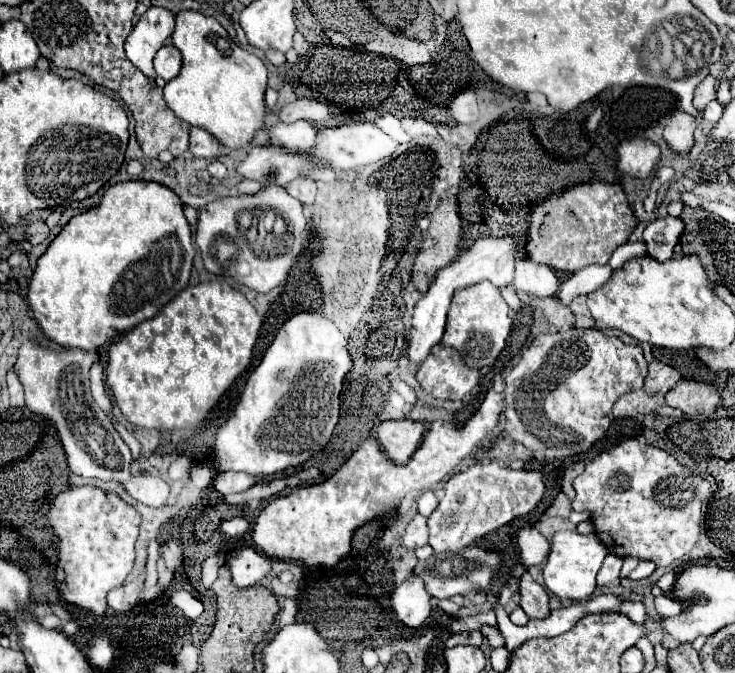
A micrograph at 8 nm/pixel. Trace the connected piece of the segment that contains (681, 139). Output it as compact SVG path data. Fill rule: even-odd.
M677 110L671 114L665 130L663 130L663 138L667 140L667 144L679 152L679 154L687 154L693 148L693 130L695 130L695 118L691 114L687 114L685 110Z

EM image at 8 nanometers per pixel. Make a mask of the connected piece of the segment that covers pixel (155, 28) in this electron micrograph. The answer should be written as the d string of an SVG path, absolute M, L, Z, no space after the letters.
M151 6L135 24L125 40L125 54L147 77L155 79L153 59L155 52L171 38L175 28L175 16L167 8Z

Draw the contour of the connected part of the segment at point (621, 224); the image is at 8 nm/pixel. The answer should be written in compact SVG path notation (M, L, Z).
M592 169L589 170L589 174L593 174L591 182L581 182L581 184L569 188L567 192L563 192L561 196L553 196L535 208L535 212L531 216L529 232L527 232L527 238L529 238L527 254L531 260L547 262L553 268L563 270L563 272L575 272L589 264L607 264L613 250L627 242L629 234L633 232L633 228L637 224L637 218L633 216L633 212L629 208L629 202L627 202L625 192L621 190L621 184L597 179Z

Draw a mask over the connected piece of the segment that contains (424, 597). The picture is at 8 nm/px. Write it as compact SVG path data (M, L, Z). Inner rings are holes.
M411 572L401 586L397 586L391 602L395 618L409 626L409 628L421 628L423 622L433 612L433 596L427 592L421 576Z

